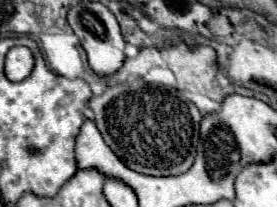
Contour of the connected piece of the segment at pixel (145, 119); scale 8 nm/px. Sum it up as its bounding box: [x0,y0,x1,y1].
[88,76,202,176]

